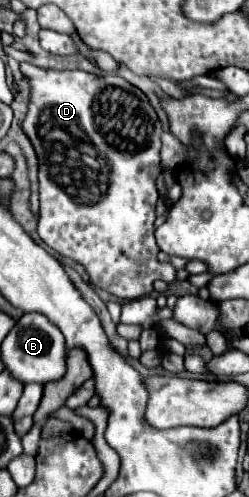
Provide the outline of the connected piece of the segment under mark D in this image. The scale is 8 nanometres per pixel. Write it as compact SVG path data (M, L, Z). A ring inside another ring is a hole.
M21 62L19 66L21 74L29 78L29 86L31 86L31 94L29 94L29 110L25 120L21 122L21 130L27 134L27 138L31 140L37 158L39 158L39 238L51 246L55 252L59 252L65 258L71 258L79 264L85 266L87 274L89 274L89 282L117 298L125 298L125 300L135 300L135 298L143 298L149 296L153 292L153 282L155 280L163 280L167 284L173 284L177 280L177 270L169 264L157 262L157 244L155 244L155 206L159 200L159 192L155 188L155 180L161 172L161 158L159 158L159 150L161 150L161 122L155 114L155 110L151 108L147 96L135 88L133 84L129 84L127 80L123 80L117 74L105 74L105 76L97 76L97 74L89 74L83 70L45 70L39 66L33 66L28 62Z

